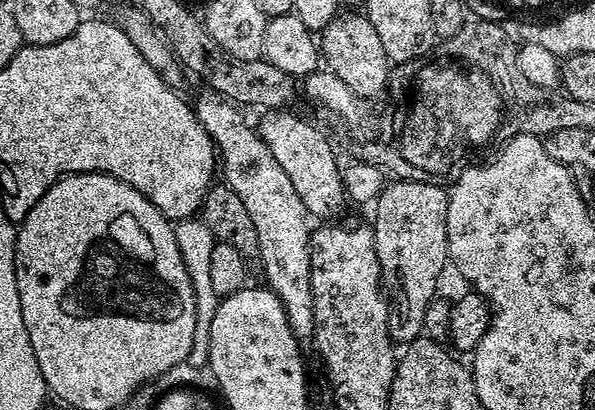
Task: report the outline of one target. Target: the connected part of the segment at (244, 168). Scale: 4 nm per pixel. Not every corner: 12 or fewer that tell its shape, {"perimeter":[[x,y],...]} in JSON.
{"perimeter":[[194,103],[256,227],[266,287],[314,335],[311,215],[234,103]]}

